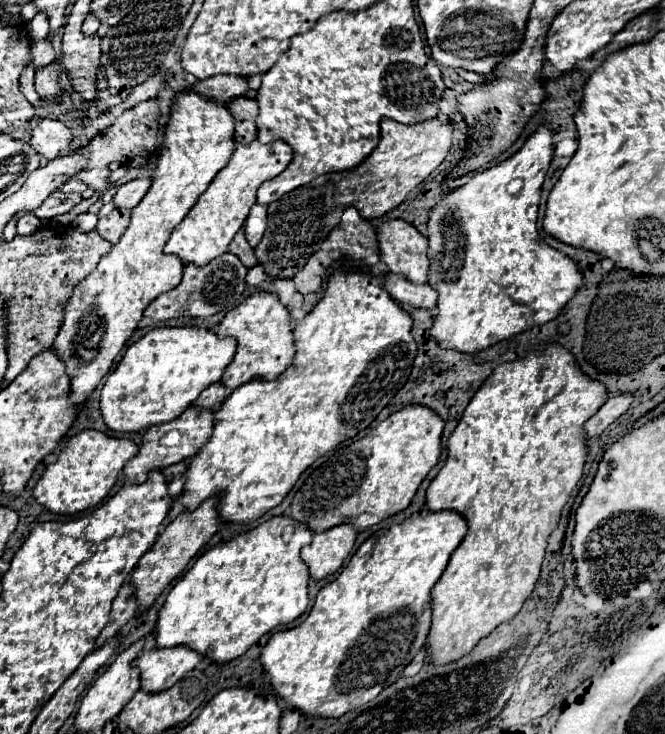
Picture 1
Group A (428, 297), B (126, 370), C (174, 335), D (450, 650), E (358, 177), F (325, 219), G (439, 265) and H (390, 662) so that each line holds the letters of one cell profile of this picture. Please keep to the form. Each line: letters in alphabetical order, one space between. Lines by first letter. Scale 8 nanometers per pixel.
A
B C
D
E F
G
H

